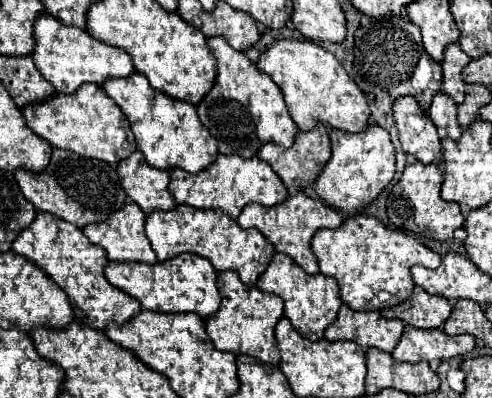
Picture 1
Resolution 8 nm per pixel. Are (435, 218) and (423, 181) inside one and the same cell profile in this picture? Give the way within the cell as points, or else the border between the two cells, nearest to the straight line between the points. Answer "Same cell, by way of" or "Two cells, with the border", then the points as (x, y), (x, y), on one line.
Same cell, by way of (431, 199)

